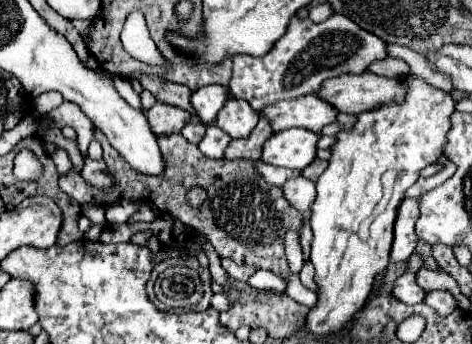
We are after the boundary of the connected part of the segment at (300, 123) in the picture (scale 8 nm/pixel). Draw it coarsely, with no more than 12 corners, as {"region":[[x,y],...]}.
{"region":[[305,95],[269,105],[259,115],[275,133],[303,127],[313,133],[337,111],[319,97]]}

